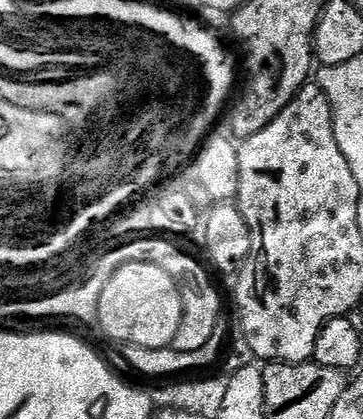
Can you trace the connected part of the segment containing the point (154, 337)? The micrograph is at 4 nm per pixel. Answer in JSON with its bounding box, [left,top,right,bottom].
[96,260,182,346]

